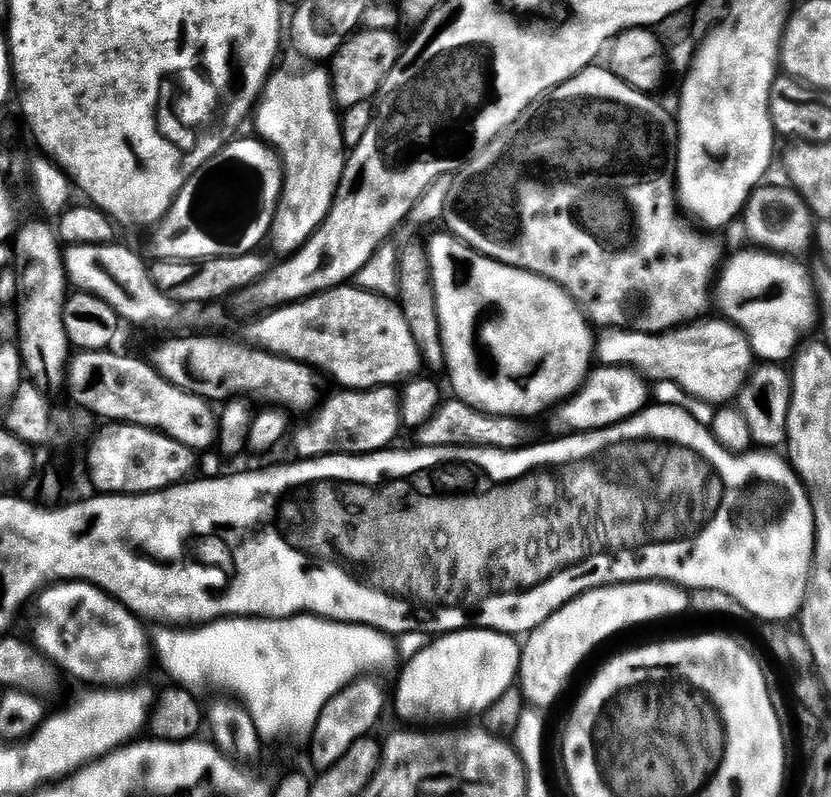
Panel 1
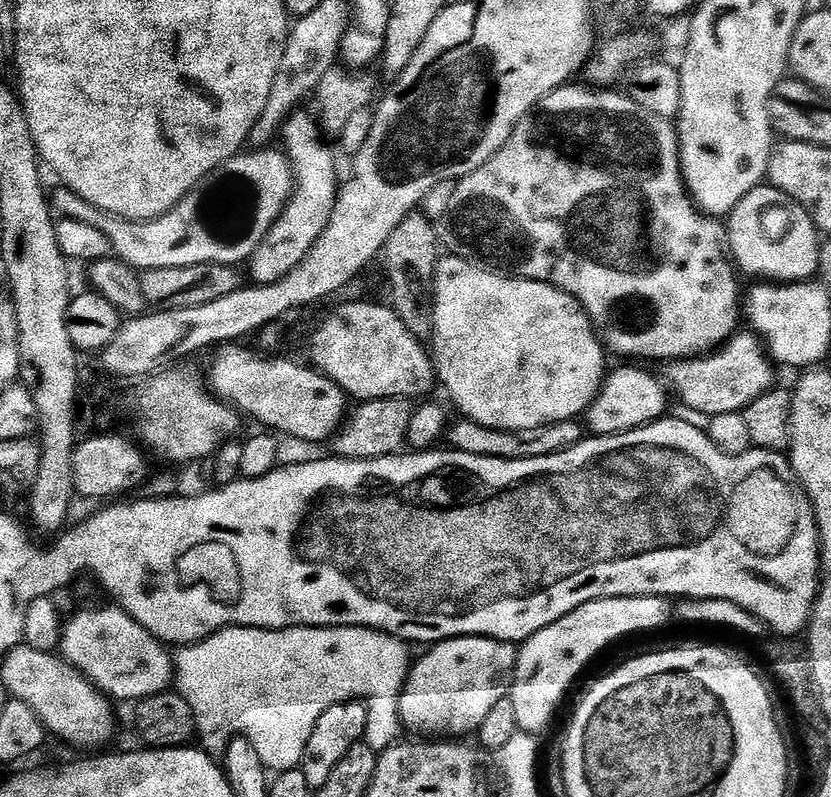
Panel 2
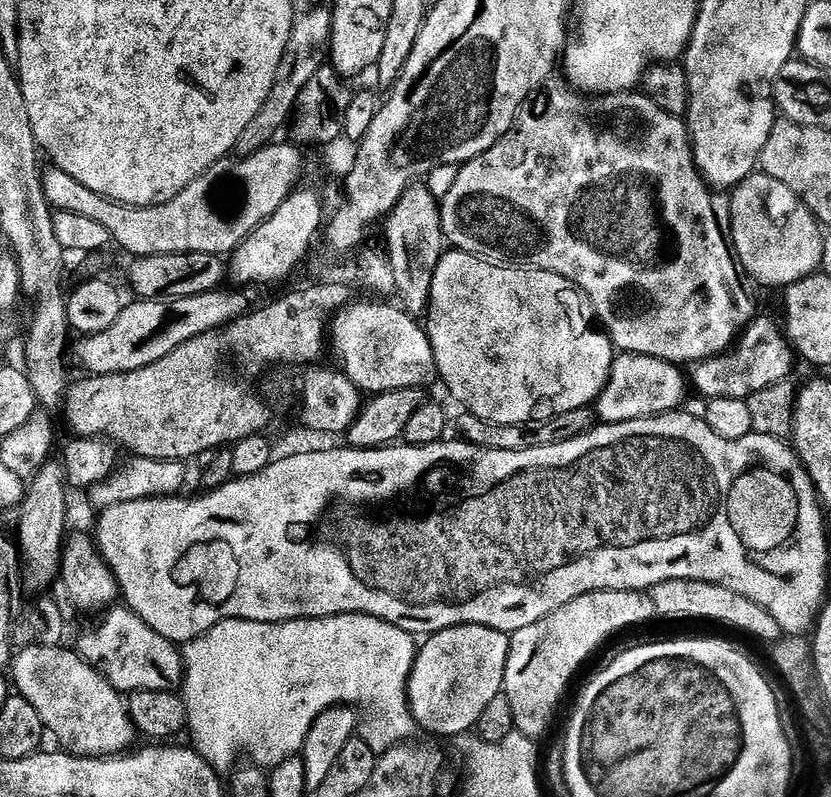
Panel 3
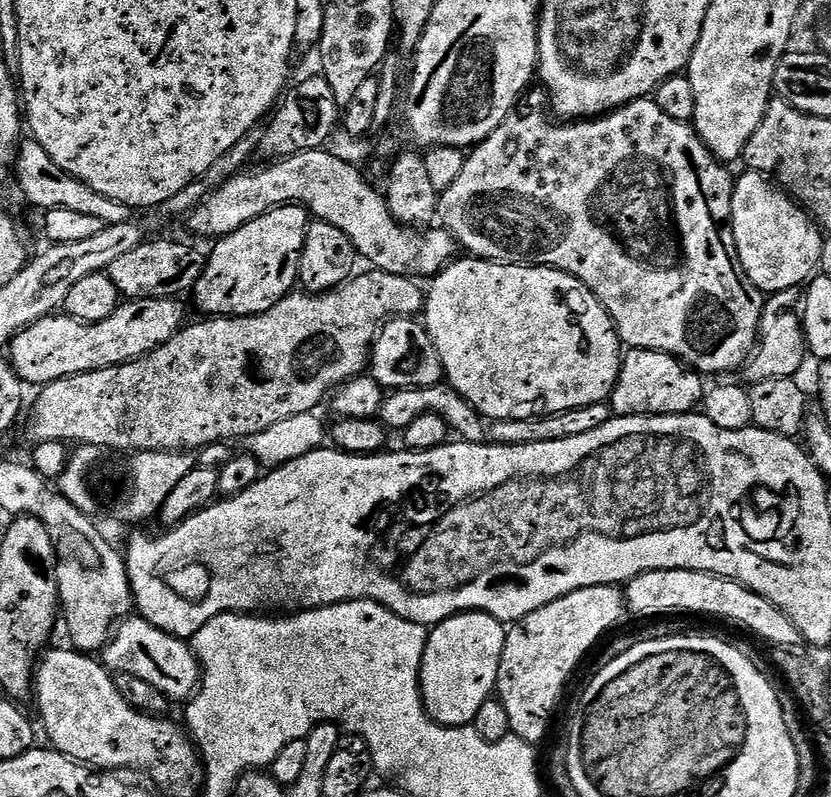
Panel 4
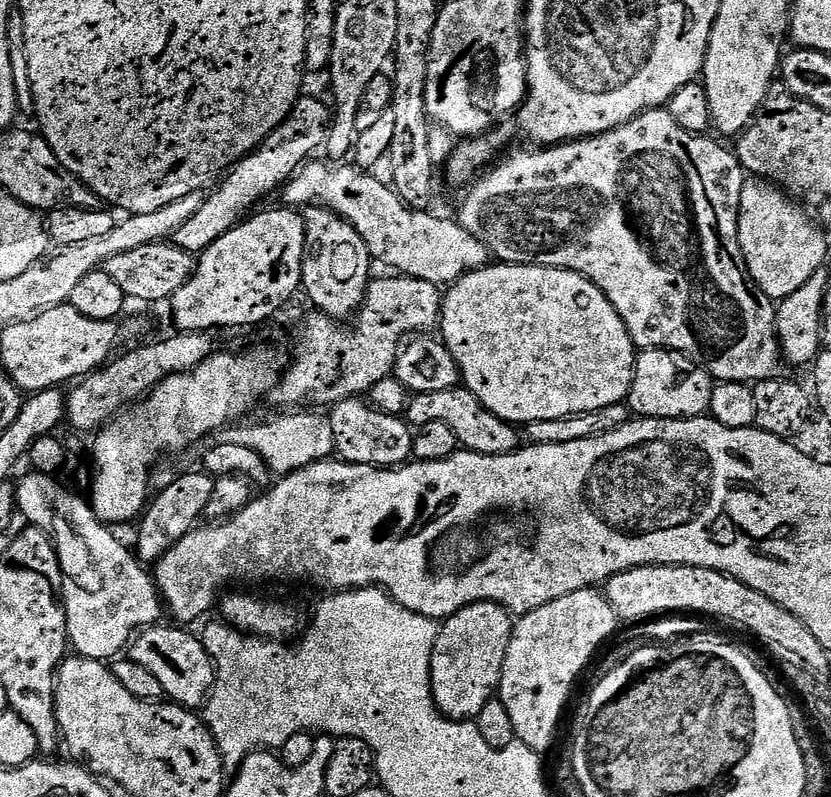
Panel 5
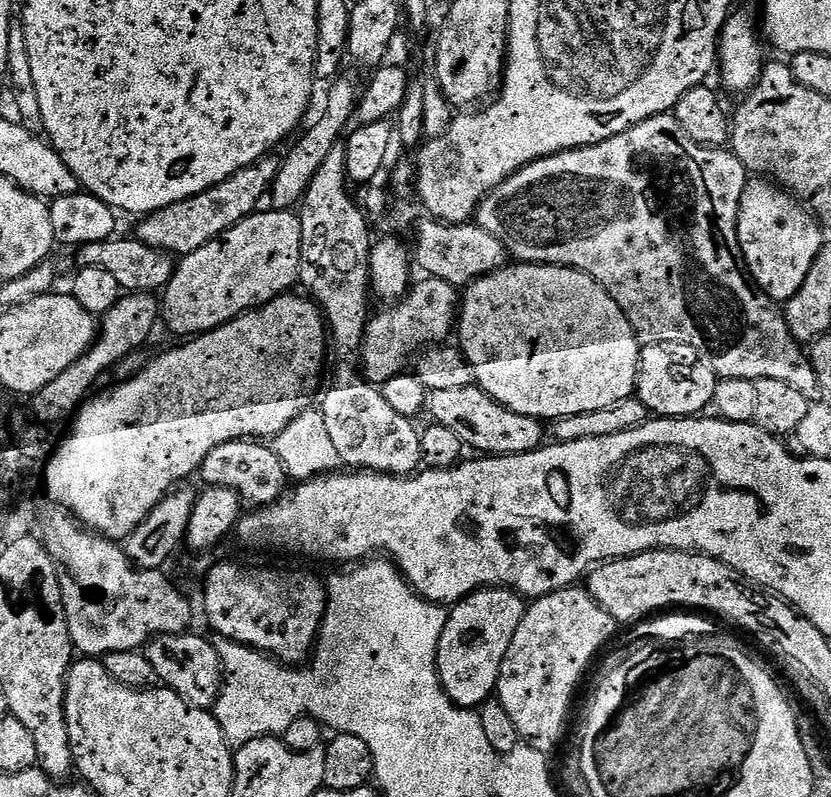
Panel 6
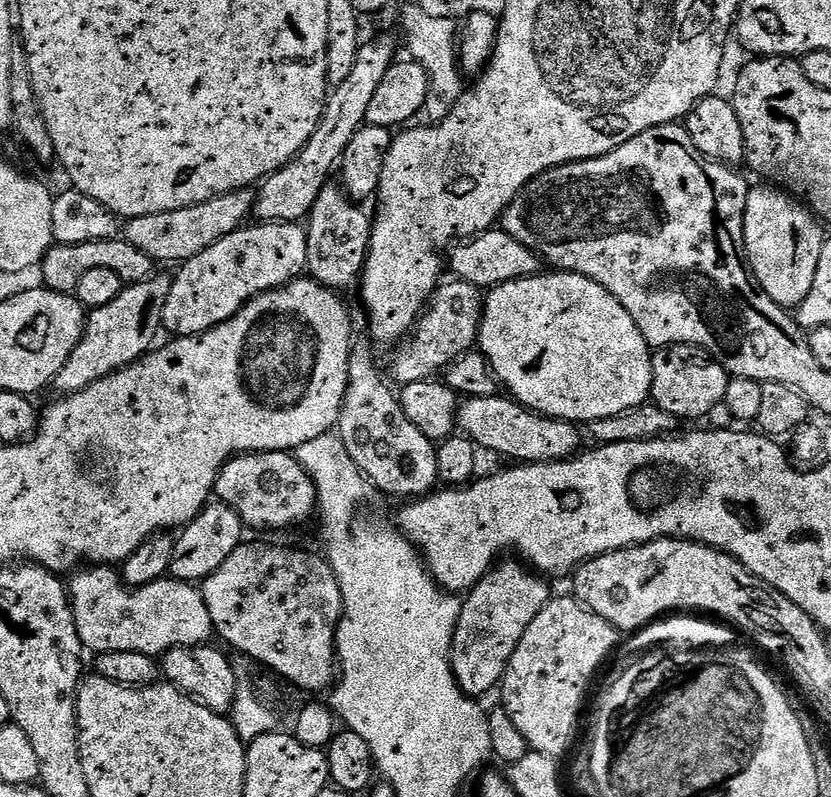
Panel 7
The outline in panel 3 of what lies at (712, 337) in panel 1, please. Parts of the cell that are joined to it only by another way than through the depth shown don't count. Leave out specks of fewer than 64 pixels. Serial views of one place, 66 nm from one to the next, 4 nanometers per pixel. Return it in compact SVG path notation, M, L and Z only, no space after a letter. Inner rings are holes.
M760 314L743 331L734 349L697 363L693 367L692 376L690 374L690 380L693 389L706 396L705 399L732 397L746 400L766 386L789 379L794 360L796 361L795 353L783 329L779 325L777 327L770 317Z

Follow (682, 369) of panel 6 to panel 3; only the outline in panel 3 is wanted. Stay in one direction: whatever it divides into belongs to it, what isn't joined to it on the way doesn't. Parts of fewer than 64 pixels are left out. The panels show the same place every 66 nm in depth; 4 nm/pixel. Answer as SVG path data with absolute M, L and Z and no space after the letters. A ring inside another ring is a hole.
M621 353L612 361L612 373L608 379L608 385L602 390L602 394L594 405L595 415L599 423L602 424L621 424L631 420L644 420L647 416L662 416L666 412L677 411L684 400L684 395L690 392L689 385L686 383L686 376L680 372L681 369L668 361L656 359L653 356L634 355L632 353Z

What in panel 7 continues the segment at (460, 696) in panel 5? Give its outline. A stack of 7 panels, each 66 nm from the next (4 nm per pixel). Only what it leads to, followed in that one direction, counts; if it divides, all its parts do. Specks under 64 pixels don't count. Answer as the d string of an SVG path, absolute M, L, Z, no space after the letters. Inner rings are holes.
M501 563L467 593L468 601L463 601L460 621L456 623L456 632L452 635L451 658L452 673L466 696L481 698L501 683L528 624L534 622L534 618L548 605L549 581L523 563L515 563Z

